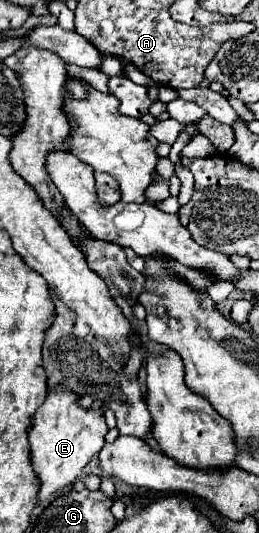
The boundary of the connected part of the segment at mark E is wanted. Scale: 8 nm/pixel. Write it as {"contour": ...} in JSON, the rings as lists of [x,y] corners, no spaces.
{"contour":[[[66,388],[48,390],[44,404],[36,410],[34,424],[30,428],[30,460],[32,470],[40,480],[36,502],[54,500],[62,490],[70,488],[80,476],[86,464],[102,450],[108,426],[102,410],[84,410],[76,404],[78,396]]]}

